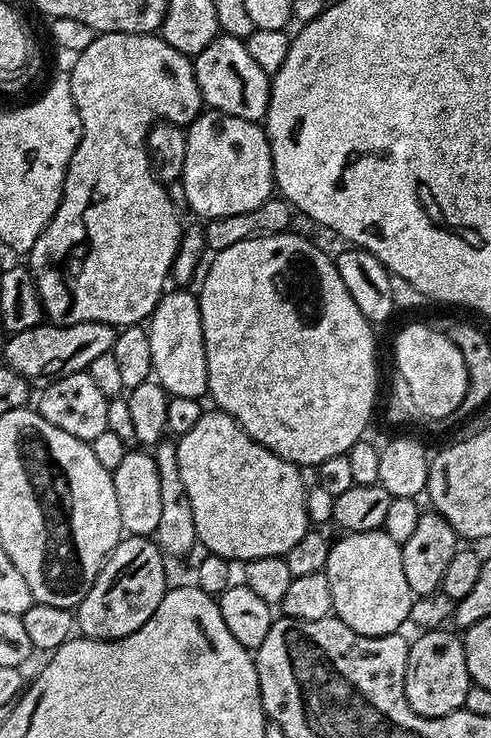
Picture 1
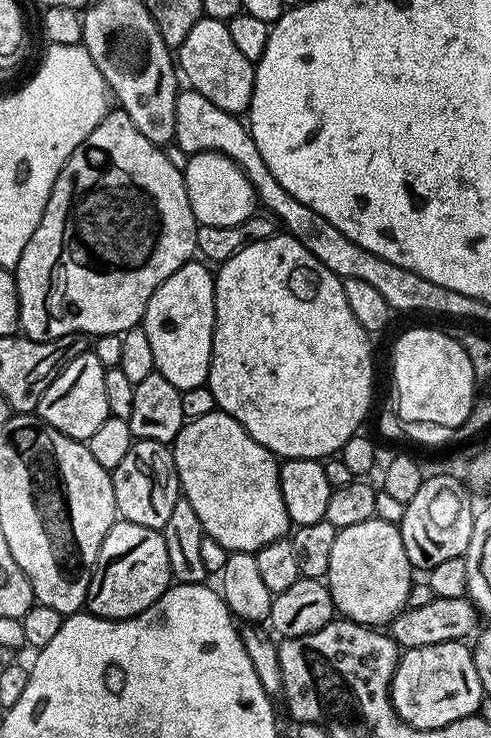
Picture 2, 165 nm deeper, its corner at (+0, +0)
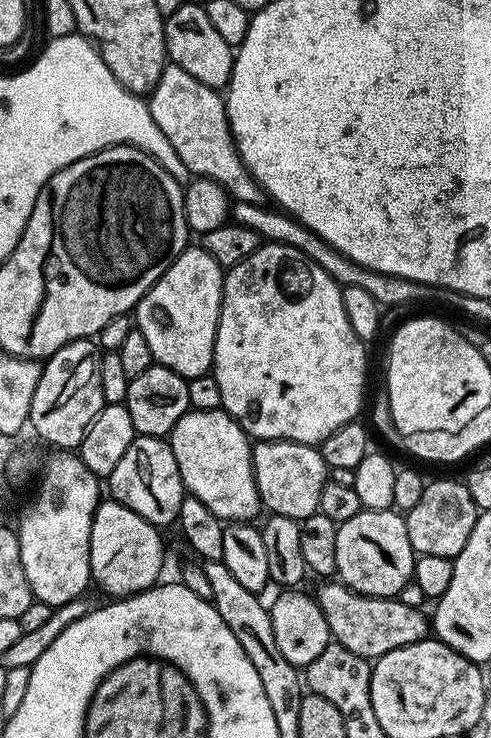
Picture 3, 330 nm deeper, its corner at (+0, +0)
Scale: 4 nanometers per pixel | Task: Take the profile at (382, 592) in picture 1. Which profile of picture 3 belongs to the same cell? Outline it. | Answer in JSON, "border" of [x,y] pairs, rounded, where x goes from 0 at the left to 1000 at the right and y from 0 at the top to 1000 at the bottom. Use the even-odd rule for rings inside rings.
{"border":[[[735,691],[713,702],[713,707],[688,711],[688,741],[680,745],[684,757],[684,780],[690,790],[717,797],[731,808],[796,808],[813,809],[819,794],[827,794],[839,783],[849,748],[835,740],[835,724],[827,718],[827,703],[807,691]]]}

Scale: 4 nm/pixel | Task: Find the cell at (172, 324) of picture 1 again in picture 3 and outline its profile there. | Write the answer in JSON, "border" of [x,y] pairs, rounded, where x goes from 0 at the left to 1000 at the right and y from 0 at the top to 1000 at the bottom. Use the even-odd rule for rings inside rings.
{"border":[[[413,333],[379,335],[277,412],[273,439],[295,455],[316,492],[377,512],[413,509],[430,500],[456,371],[458,364],[420,344]]]}

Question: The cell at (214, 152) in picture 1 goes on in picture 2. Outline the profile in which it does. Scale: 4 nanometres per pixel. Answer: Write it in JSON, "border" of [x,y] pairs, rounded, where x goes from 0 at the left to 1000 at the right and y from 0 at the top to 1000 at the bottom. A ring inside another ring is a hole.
{"border":[[[448,206],[389,207],[371,232],[387,285],[395,285],[401,305],[485,306],[485,301],[501,301],[523,286],[521,259],[509,241],[501,241],[497,232]]]}

